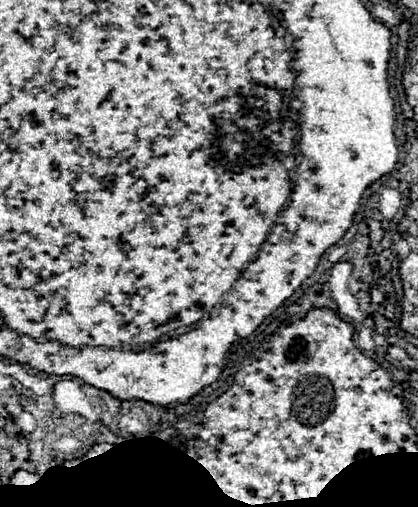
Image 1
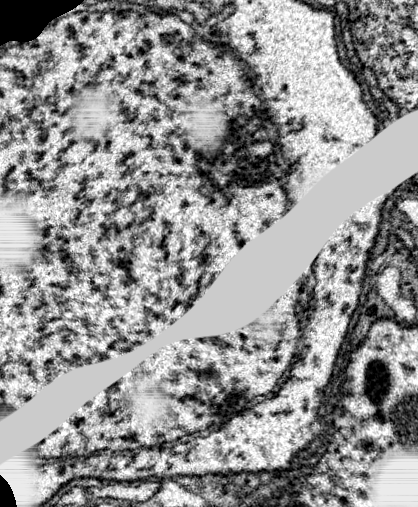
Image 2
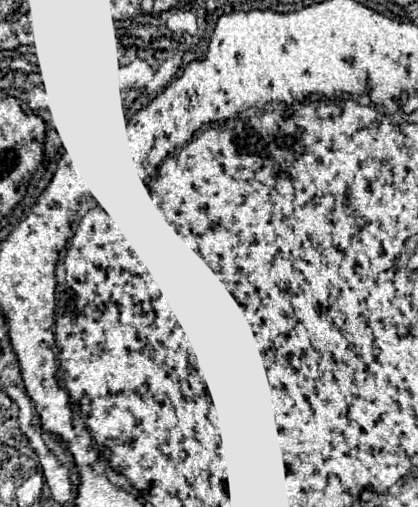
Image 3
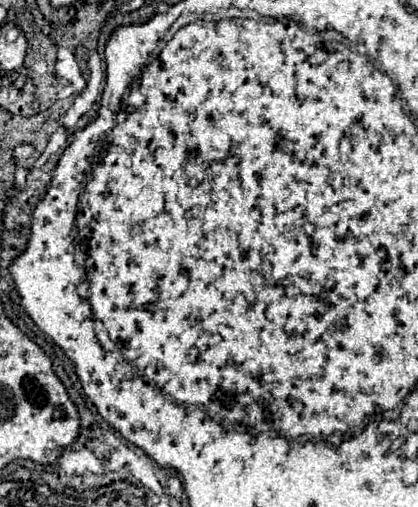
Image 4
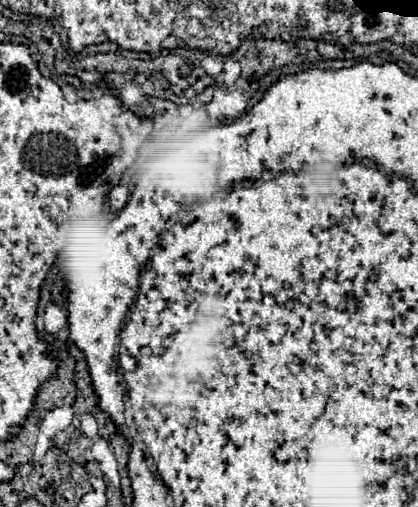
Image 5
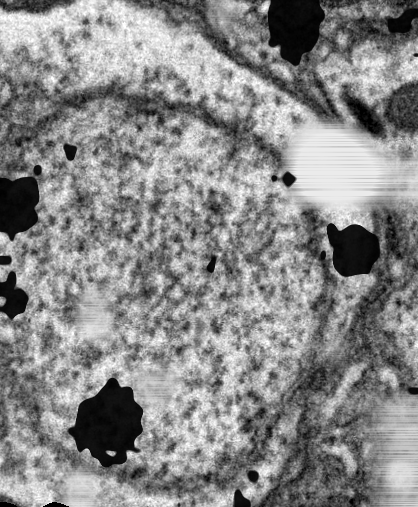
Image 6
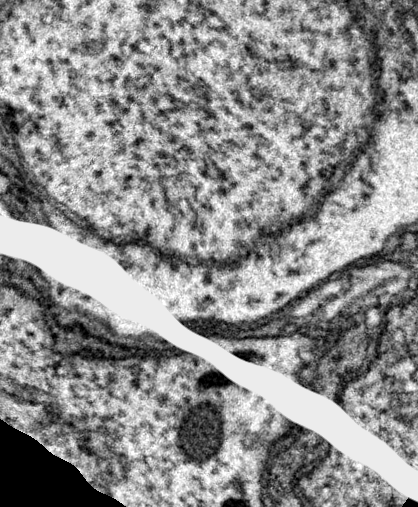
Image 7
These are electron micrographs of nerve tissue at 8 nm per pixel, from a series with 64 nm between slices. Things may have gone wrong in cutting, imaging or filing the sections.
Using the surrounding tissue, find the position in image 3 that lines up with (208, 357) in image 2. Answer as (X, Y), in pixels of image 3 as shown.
(113, 291)

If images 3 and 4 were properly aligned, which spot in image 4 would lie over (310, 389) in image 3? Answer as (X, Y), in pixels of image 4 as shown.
(280, 147)

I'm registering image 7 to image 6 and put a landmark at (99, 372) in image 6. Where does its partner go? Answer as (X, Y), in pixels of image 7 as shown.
(129, 2)

